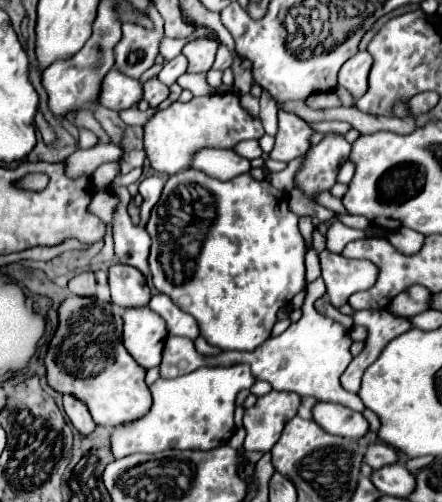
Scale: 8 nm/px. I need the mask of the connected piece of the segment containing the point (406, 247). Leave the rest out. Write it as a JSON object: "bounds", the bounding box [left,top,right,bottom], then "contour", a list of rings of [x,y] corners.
{"bounds":[388,228,424,256],"contour":[[[398,228],[388,234],[388,242],[402,254],[412,256],[412,254],[420,252],[420,246],[424,246],[424,236],[410,228]]]}

